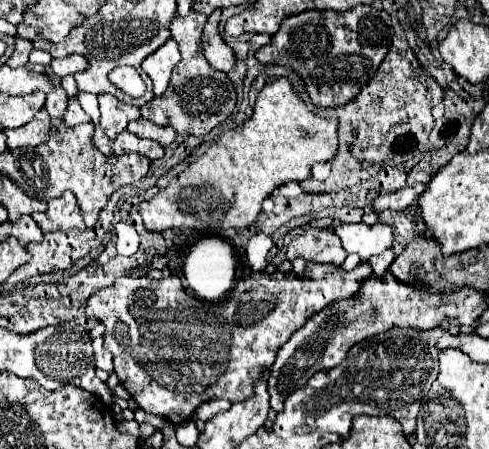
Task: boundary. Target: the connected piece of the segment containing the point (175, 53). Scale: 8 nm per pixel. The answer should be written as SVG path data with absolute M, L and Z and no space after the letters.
M172 38L166 44L162 44L154 54L150 54L150 58L146 58L142 62L142 70L154 82L154 94L156 96L160 96L168 88L170 74L178 62L180 62L180 50Z

